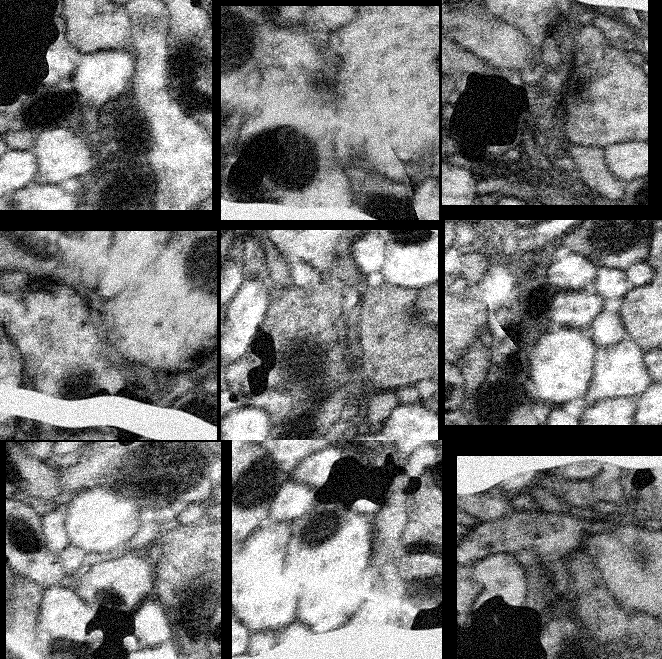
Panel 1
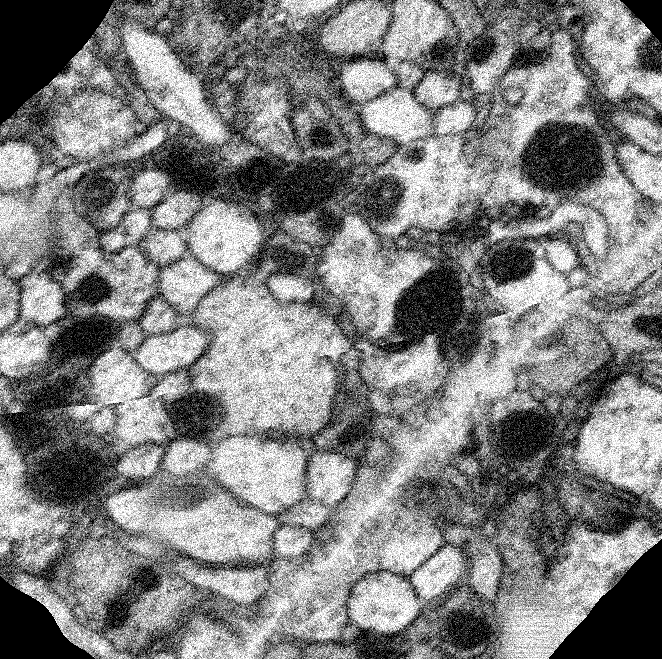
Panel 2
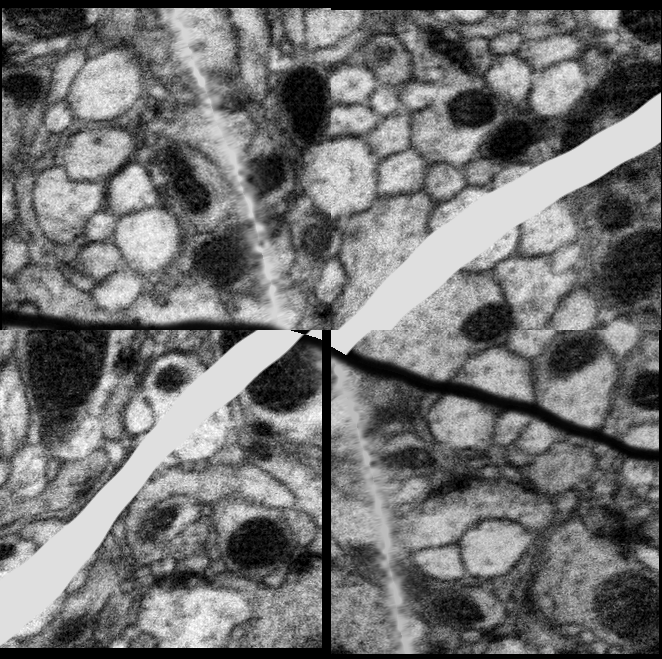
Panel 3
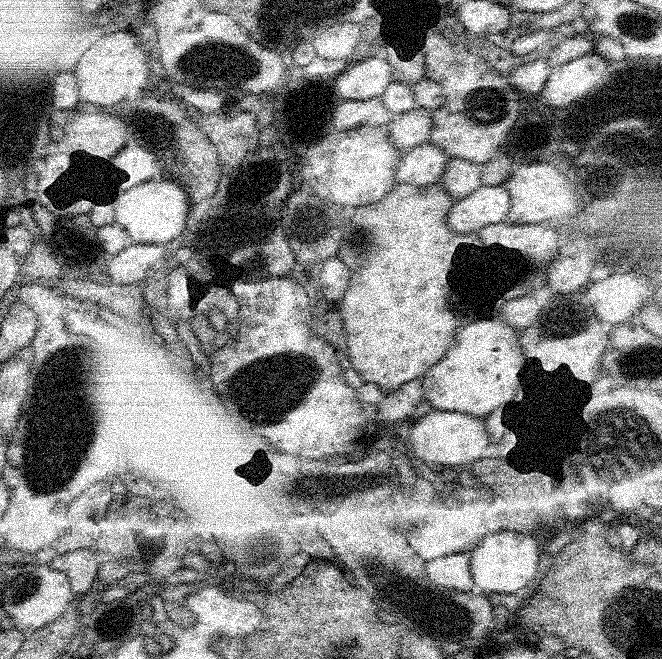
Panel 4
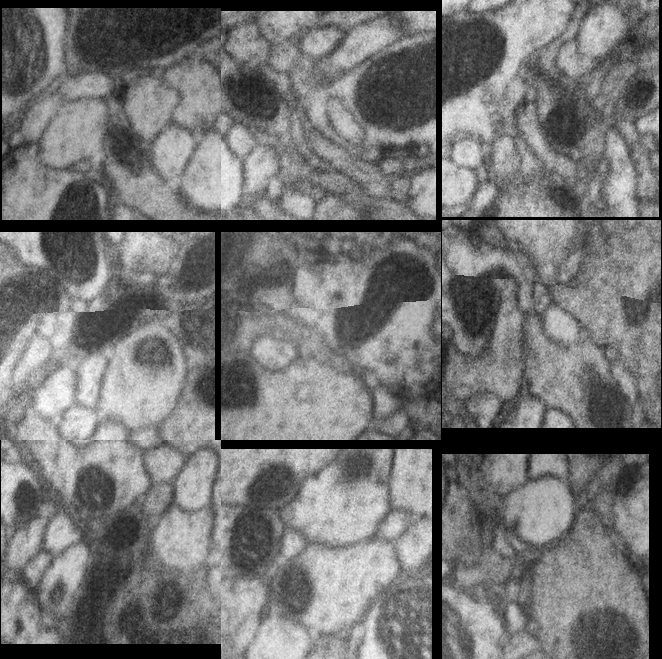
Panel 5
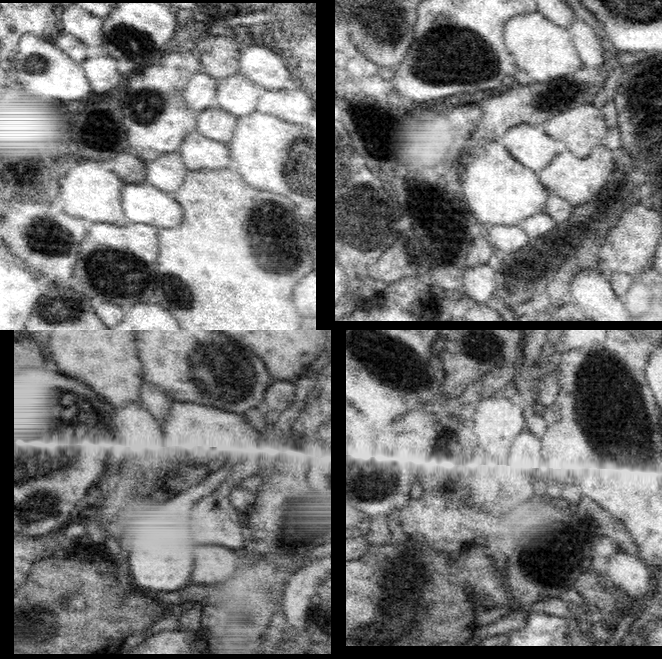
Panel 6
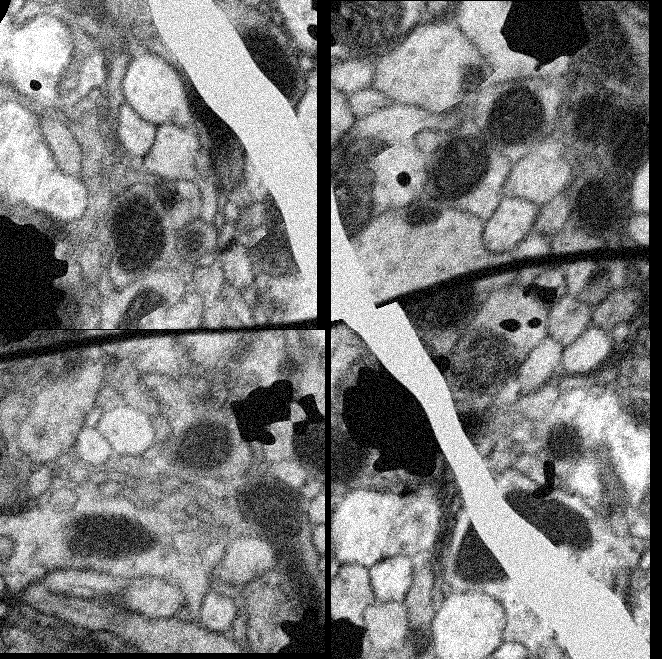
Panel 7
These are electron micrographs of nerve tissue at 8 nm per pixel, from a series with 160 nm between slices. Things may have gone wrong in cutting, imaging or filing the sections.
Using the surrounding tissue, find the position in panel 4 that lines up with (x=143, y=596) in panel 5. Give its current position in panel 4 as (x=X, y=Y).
(x=602, y=153)

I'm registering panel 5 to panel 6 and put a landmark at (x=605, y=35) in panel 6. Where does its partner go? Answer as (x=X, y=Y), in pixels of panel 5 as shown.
(x=56, y=76)

